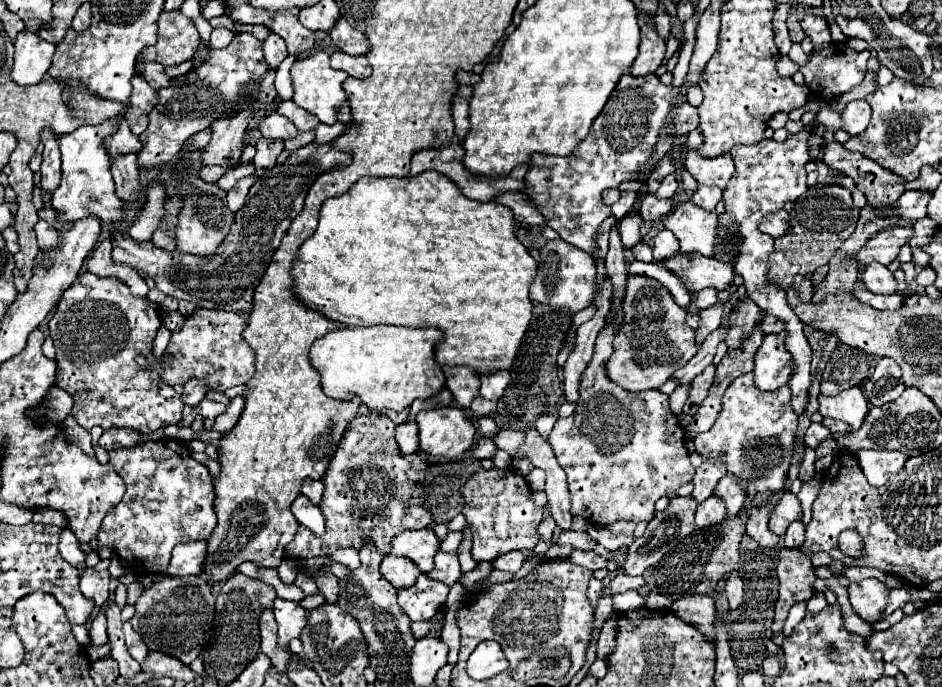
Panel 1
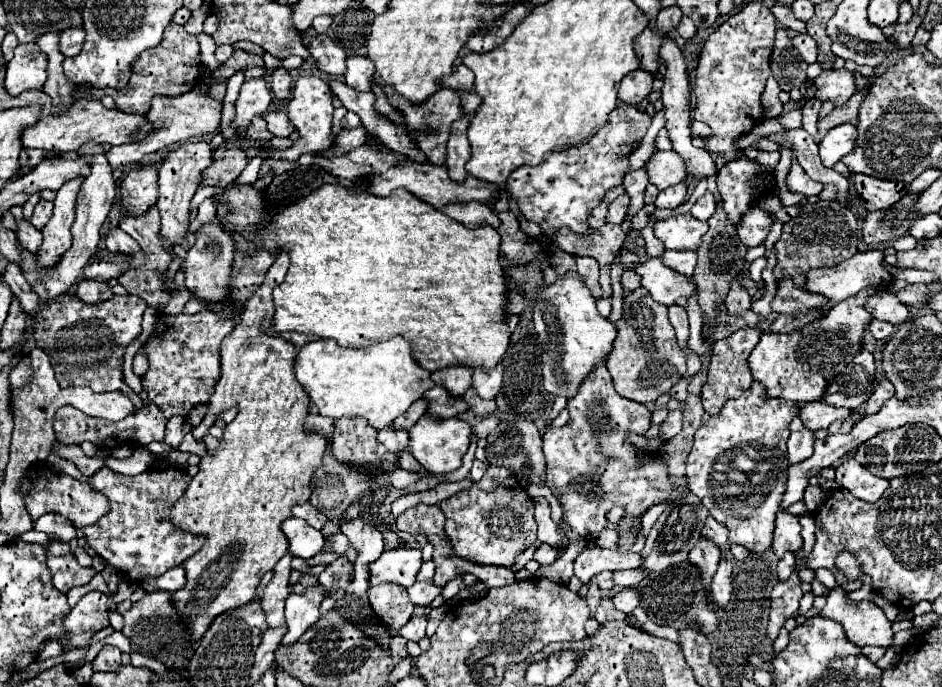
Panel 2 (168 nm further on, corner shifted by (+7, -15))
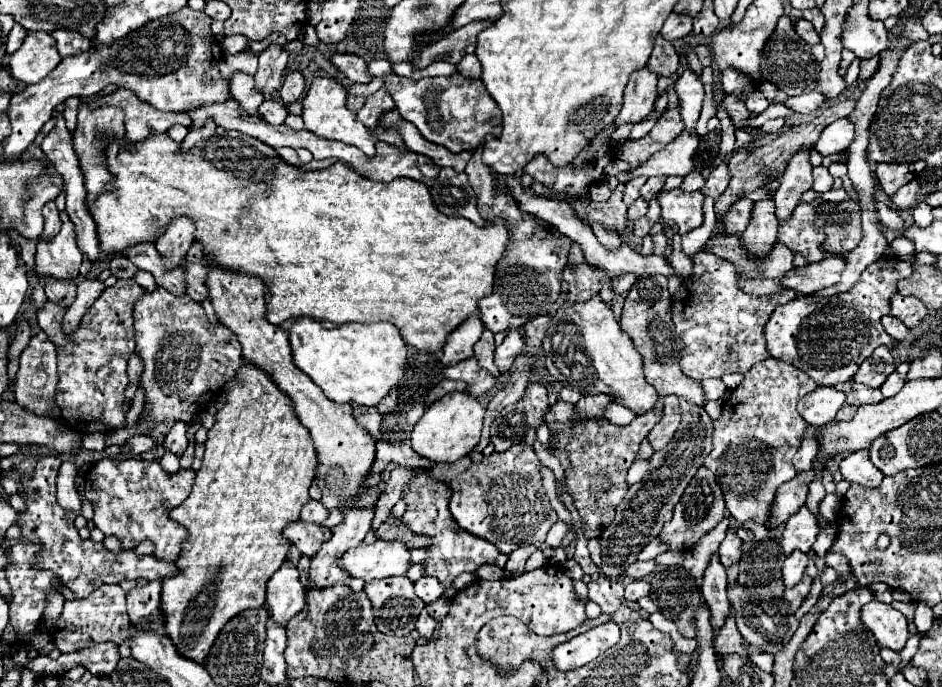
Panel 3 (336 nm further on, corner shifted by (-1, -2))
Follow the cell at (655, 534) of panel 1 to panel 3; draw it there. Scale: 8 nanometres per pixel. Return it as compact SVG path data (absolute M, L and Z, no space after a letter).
M701 467L697 471L697 477L691 479L691 483L687 485L681 501L675 505L673 519L663 525L659 539L663 543L667 543L671 551L687 551L689 547L695 545L695 541L699 537L703 537L707 531L711 531L711 527L715 527L715 523L719 523L719 519L723 519L723 517L725 517L723 493L719 491L719 485L715 483L715 477L711 475L711 471Z

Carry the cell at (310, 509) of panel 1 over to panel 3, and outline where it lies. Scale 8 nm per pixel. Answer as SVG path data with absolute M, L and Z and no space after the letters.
M299 519L283 529L283 537L289 539L303 555L313 557L321 549L321 545L331 537L331 529L319 523Z

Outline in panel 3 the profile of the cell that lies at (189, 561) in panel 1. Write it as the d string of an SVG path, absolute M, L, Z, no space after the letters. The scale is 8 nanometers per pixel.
M47 455L39 459L39 467L35 467L35 475L31 477L31 487L27 489L27 511L19 517L17 525L21 525L21 541L37 541L43 545L43 551L39 555L39 561L35 567L51 569L55 575L69 587L79 599L87 597L91 591L95 591L99 585L105 583L121 583L125 579L165 579L179 575L179 567L175 563L159 563L153 555L135 555L133 551L121 551L119 555L113 555L105 549L103 543L95 543L91 539L83 541L73 525L75 513L65 511L59 507L55 499L55 479L59 471L61 459L55 455Z

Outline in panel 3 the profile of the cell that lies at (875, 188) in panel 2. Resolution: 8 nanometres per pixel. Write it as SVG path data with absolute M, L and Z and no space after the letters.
M919 161L919 163L907 163L907 165L887 165L887 163L879 163L875 173L877 173L877 179L881 183L881 189L887 195L893 195L899 187L903 187L905 183L909 183L923 167L925 167L923 161Z

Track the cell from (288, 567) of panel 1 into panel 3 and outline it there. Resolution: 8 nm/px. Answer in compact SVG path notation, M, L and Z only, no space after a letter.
M283 563L279 571L267 583L265 601L271 619L279 625L287 625L305 605L305 587L299 581L299 573L289 563Z

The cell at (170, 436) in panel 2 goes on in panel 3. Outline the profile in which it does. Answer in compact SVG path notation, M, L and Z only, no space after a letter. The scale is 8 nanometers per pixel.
M177 421L177 423L171 427L171 431L167 433L167 437L165 437L165 441L163 441L163 447L165 447L167 451L173 451L173 453L177 453L177 455L183 455L183 451L187 449L185 429L187 429L187 425L185 425L183 421Z

